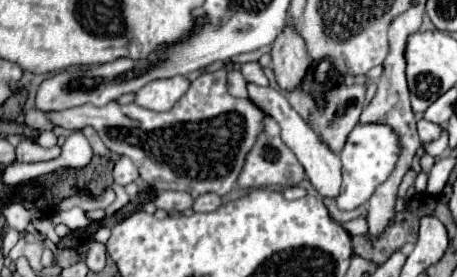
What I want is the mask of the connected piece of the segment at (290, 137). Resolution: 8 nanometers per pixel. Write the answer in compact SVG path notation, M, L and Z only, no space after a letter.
M273 89L273 101L259 101L261 109L271 115L279 127L281 127L281 139L283 143L293 151L293 155L299 159L299 163L305 169L305 175L309 179L309 183L317 189L319 195L323 197L337 197L339 187L341 187L341 159L337 153L333 153L323 141L321 137L315 133L315 129L289 105L289 101L285 99L283 93Z

